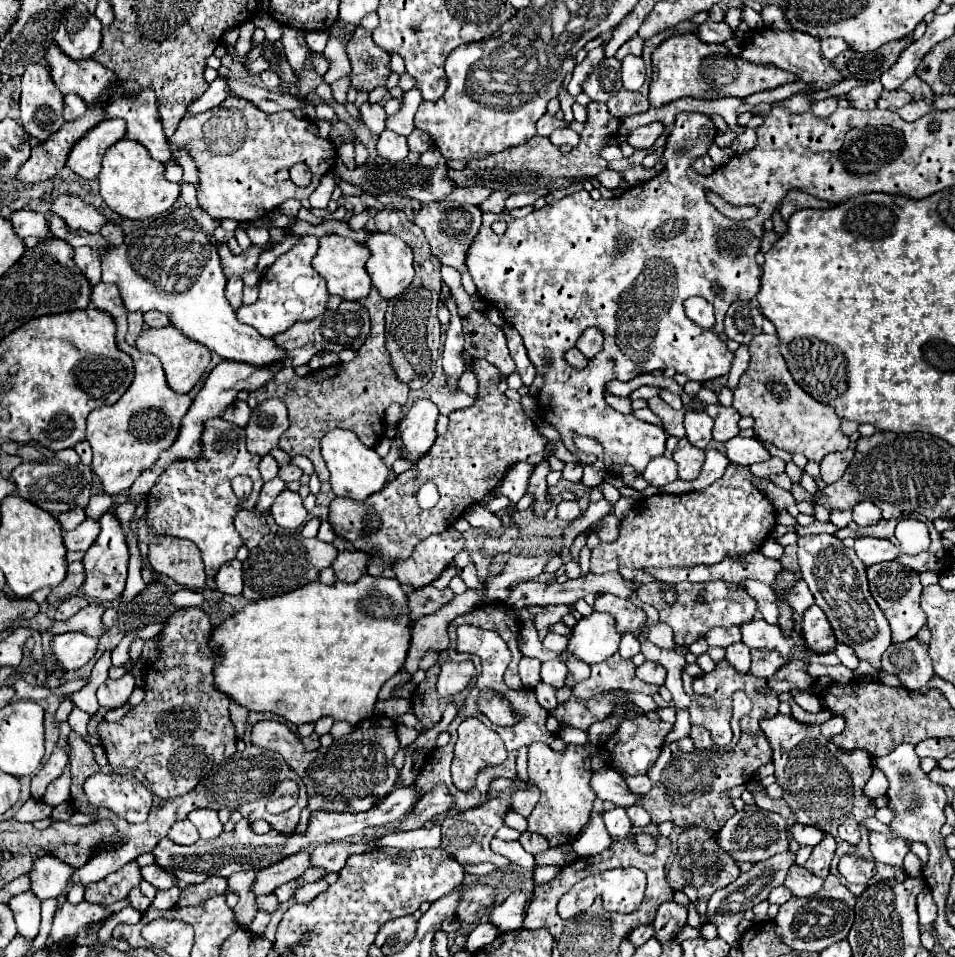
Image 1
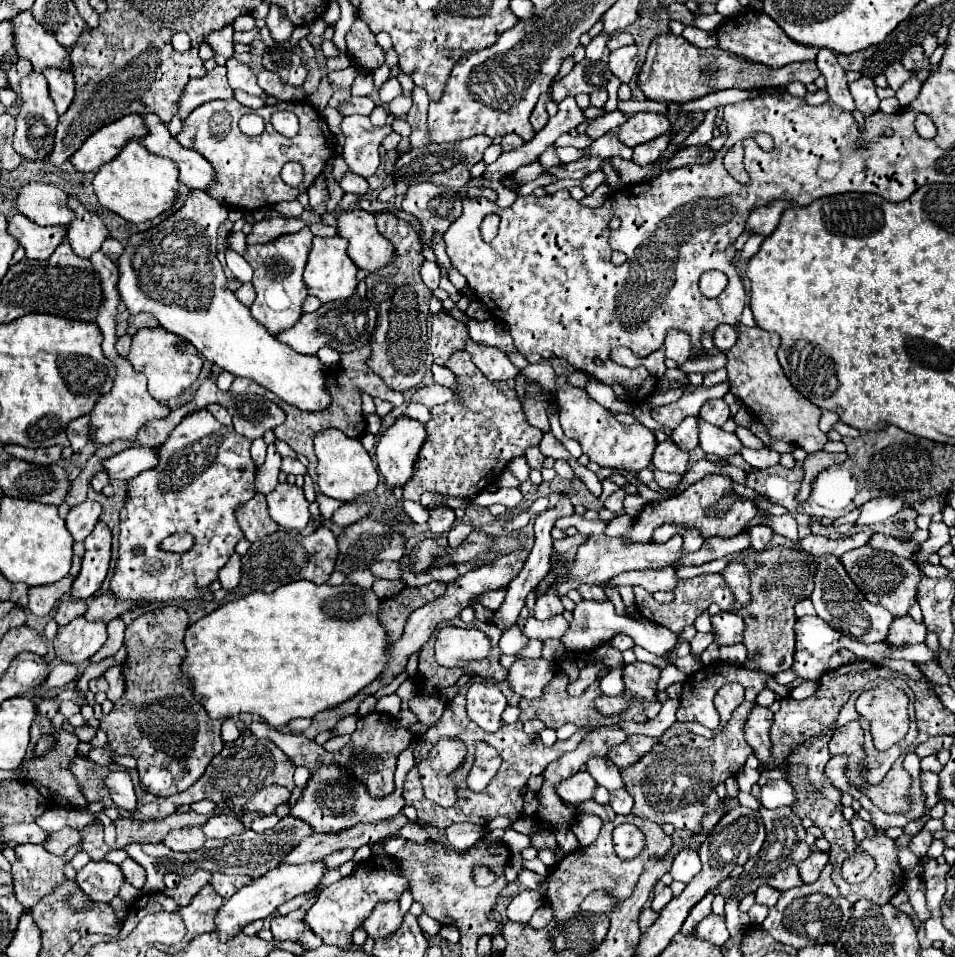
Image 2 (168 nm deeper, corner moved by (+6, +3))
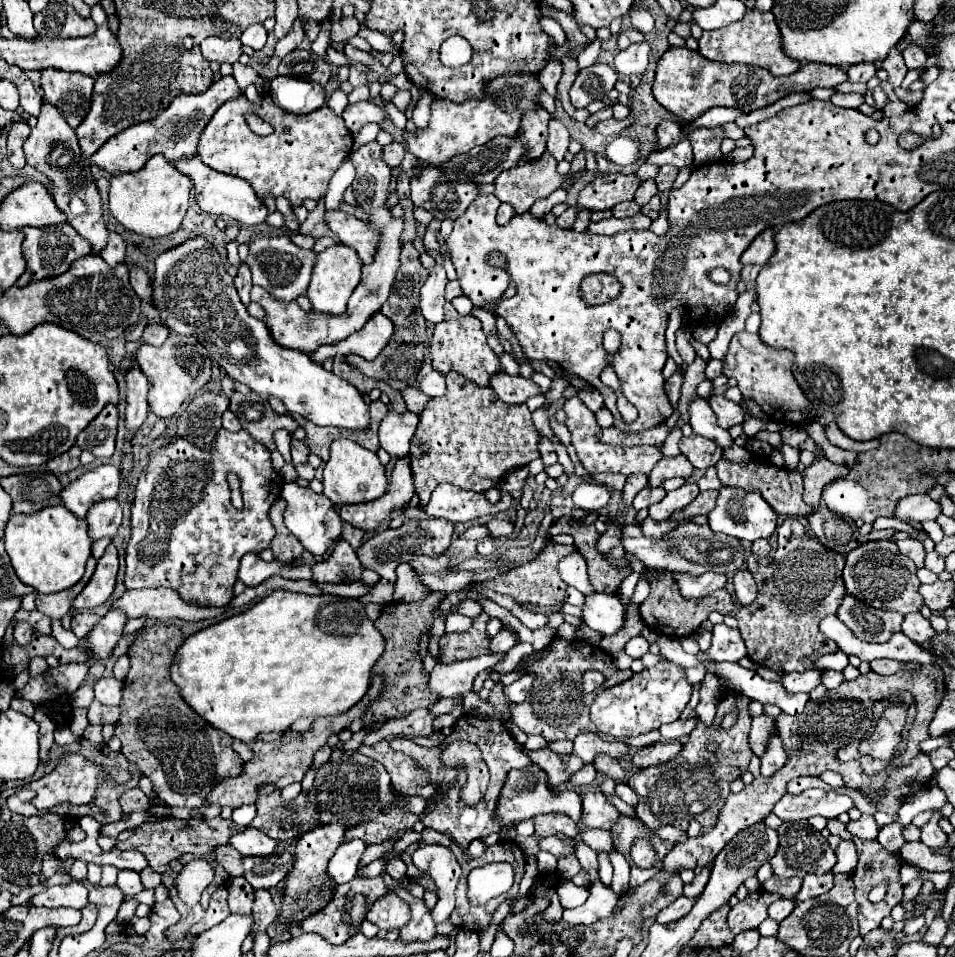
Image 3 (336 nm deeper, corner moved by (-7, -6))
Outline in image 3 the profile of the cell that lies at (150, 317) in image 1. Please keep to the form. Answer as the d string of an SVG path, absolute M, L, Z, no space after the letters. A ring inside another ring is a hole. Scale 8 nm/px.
M149 322L143 330L143 340L151 346L161 346L169 336L169 330L161 322Z

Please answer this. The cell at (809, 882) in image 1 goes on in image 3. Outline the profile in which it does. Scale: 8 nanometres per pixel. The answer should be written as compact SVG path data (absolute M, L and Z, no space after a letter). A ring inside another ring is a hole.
M771 876L771 878L763 884L763 888L765 888L767 892L779 894L779 896L783 896L783 898L795 898L795 894L801 890L801 884L803 884L801 878L781 880L781 878L777 878L777 876Z

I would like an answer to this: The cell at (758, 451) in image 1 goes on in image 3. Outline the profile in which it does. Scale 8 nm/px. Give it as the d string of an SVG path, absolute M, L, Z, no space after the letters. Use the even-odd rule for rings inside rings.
M695 398L691 402L689 414L691 414L691 422L689 424L691 424L691 428L693 428L695 434L701 434L701 436L713 440L723 450L731 448L735 444L735 440L729 436L729 432L717 426L715 414L713 414L711 406L703 398Z

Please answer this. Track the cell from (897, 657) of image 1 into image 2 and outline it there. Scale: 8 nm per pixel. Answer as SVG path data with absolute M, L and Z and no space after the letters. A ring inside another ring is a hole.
M910 615L904 617L894 617L892 625L890 625L890 635L888 635L888 643L900 647L900 645L912 645L912 643L922 643L926 637L926 625L924 623L916 623Z

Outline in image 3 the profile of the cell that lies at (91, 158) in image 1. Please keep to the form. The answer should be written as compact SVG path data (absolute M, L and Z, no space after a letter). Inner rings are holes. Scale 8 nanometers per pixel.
M223 76L221 80L213 82L203 94L177 96L171 102L171 108L167 108L167 112L161 112L155 120L135 124L135 126L119 132L119 136L113 136L111 140L107 140L107 144L103 144L103 148L99 148L99 152L95 152L91 162L97 164L101 170L115 176L115 174L135 172L135 170L143 168L143 164L155 154L163 154L169 162L181 160L183 156L195 156L197 140L199 140L199 134L203 132L203 128L207 126L207 120L211 120L213 112L221 104L225 104L231 98L239 98L239 96L241 96L241 90L233 76Z

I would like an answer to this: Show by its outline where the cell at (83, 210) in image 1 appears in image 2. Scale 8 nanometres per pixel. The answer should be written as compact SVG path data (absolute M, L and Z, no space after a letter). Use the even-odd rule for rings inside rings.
M26 183L16 197L16 211L38 225L70 225L74 211L66 207L66 193L48 183Z

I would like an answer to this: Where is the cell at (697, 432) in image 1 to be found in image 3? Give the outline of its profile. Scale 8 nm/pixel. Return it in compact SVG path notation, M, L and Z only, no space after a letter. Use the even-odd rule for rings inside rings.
M699 434L681 438L679 446L681 446L681 454L685 454L687 460L699 470L707 470L709 466L715 466L723 456L723 450L713 440L707 440L705 436Z

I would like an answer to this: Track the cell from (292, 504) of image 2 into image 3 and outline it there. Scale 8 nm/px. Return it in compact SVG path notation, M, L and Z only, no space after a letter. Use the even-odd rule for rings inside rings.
M295 482L283 484L281 496L287 502L283 516L285 516L285 526L291 530L291 534L305 546L305 550L313 554L325 554L329 544L341 534L341 520L333 510L331 500L327 500L327 496L323 494L315 494L311 488L301 488Z

